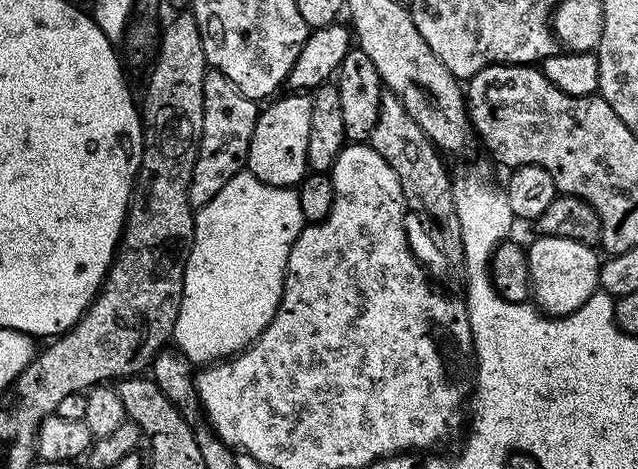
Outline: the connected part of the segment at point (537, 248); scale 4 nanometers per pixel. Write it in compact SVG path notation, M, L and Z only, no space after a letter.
M543 236L537 237L535 239L537 242L533 244L532 247L527 247L527 257L528 257L528 268L529 268L529 276L531 278L530 281L530 294L534 299L535 305L539 307L541 311L545 315L548 316L563 316L565 314L572 314L580 305L583 304L585 300L589 298L594 293L597 293L598 287L600 285L600 268L602 265L601 255L596 255L597 252L593 247L587 246L586 244L582 244L578 240L566 240L565 238L546 238Z

